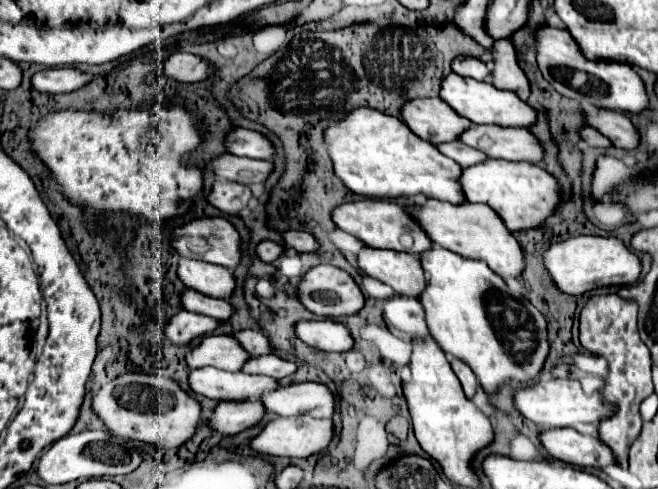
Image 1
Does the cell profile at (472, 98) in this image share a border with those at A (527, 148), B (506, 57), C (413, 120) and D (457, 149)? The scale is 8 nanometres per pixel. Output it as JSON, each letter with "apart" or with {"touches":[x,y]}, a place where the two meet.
{"A":{"touches":[501,125]},"B":{"touches":[508,90]},"C":{"touches":[455,110]},"D":"apart"}

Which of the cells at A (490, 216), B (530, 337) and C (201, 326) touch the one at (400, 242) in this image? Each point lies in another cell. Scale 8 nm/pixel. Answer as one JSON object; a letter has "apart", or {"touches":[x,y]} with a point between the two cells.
{"A":{"touches":[421,227]},"B":{"touches":[427,250]},"C":"apart"}

